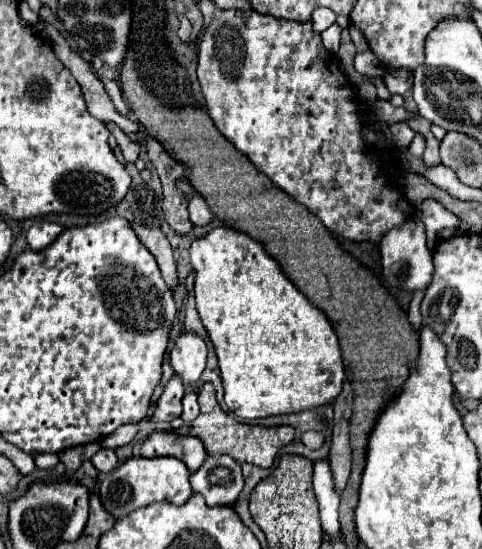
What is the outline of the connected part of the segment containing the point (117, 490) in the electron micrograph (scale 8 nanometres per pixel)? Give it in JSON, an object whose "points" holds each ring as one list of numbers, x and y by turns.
{"points":[[129,458,123,462,117,470,109,472,107,478,101,482,99,496,109,514,115,518,125,518,137,508,143,508,153,502,173,502,173,504,185,504,189,496,193,494,193,488,189,484,189,468,181,464,177,458]]}

